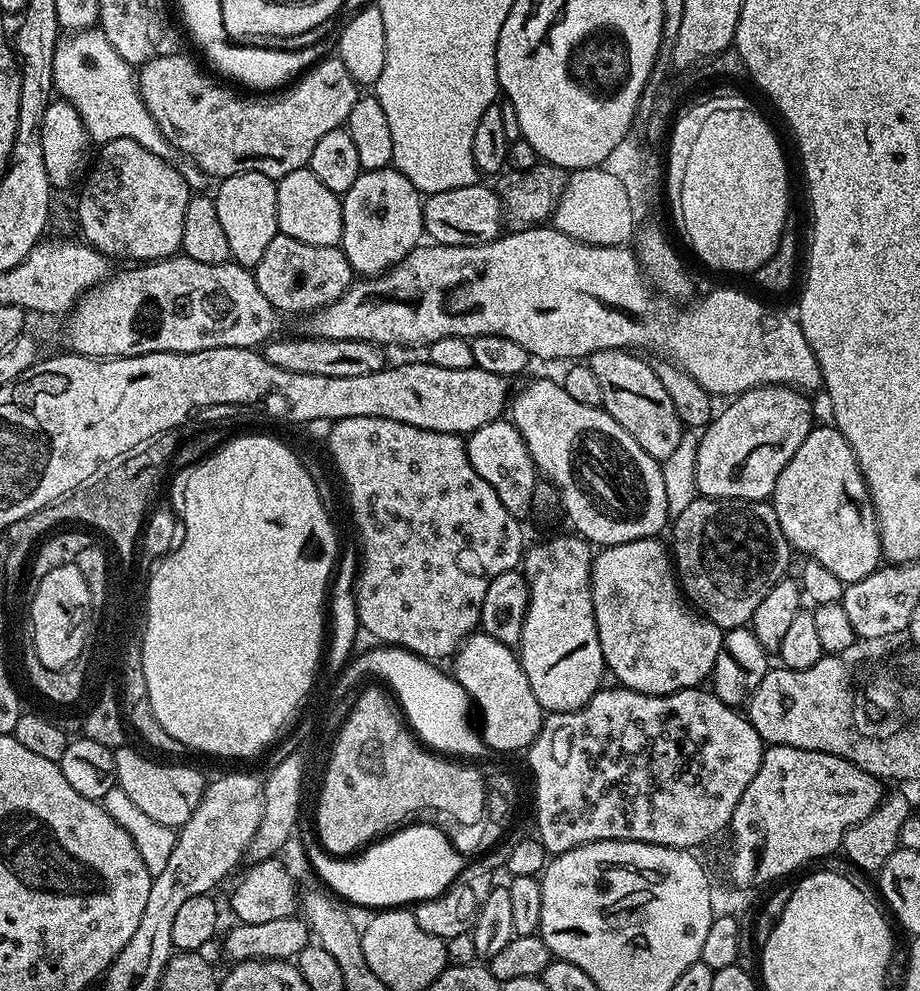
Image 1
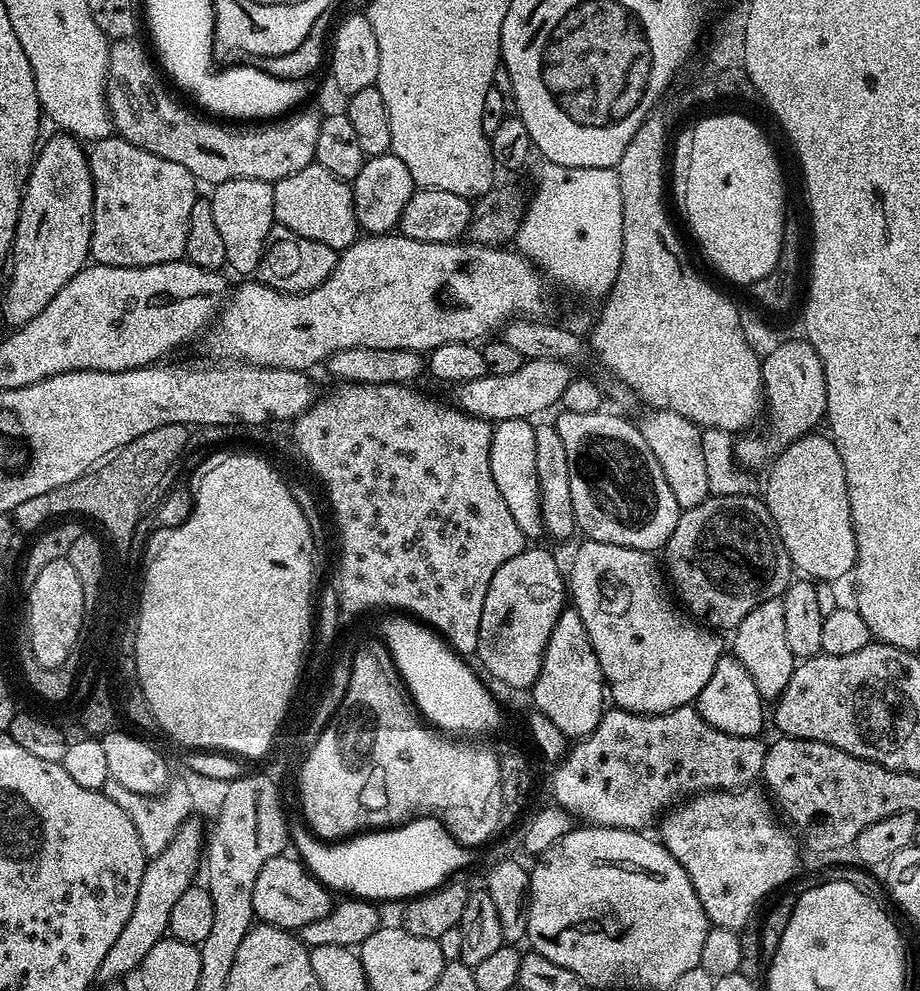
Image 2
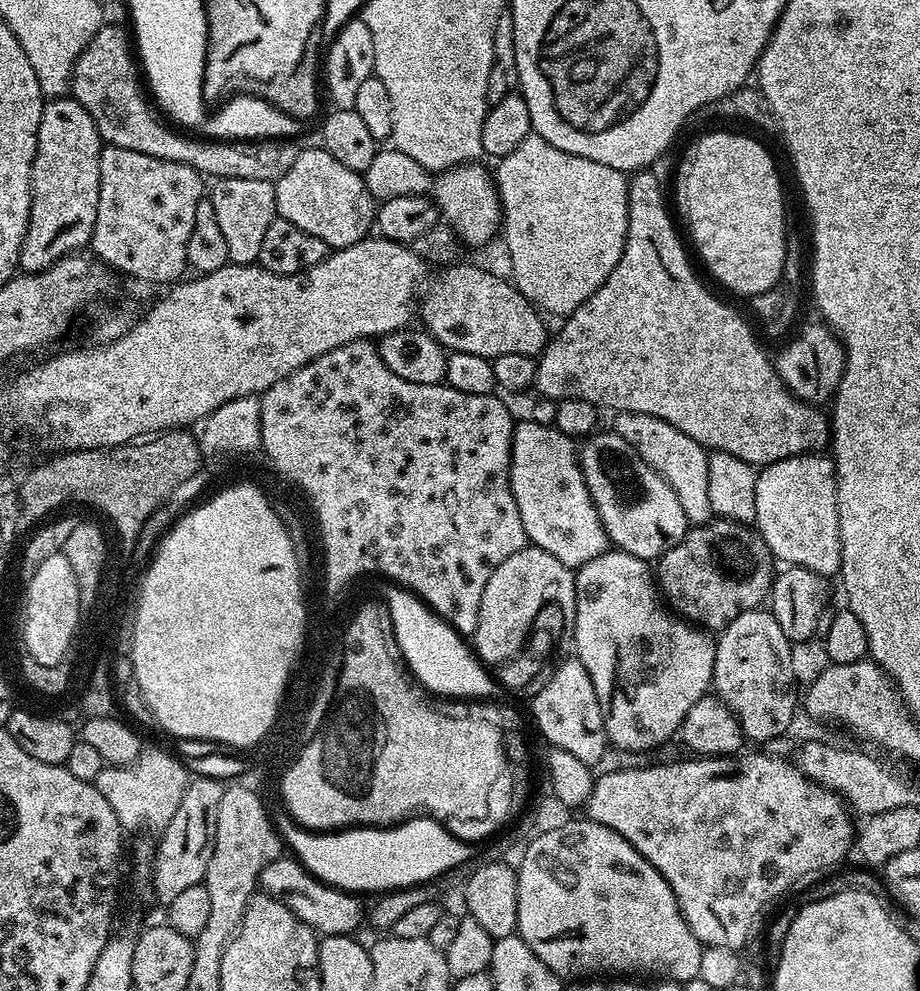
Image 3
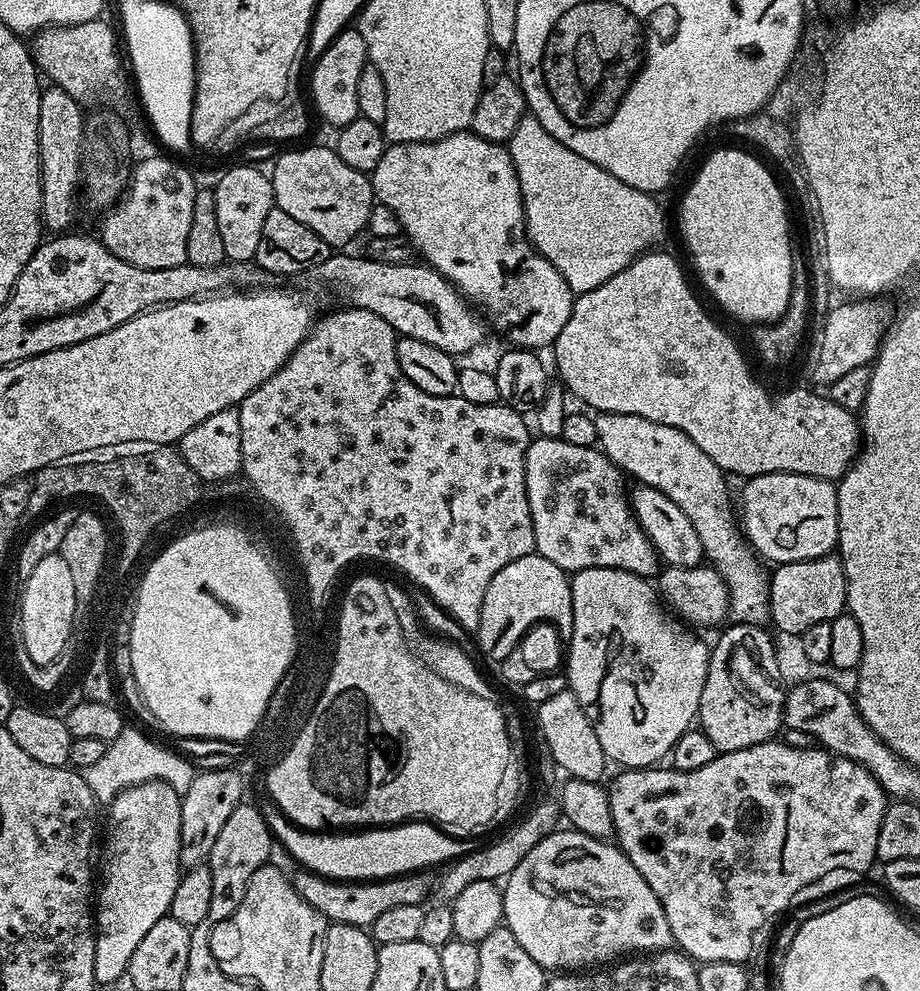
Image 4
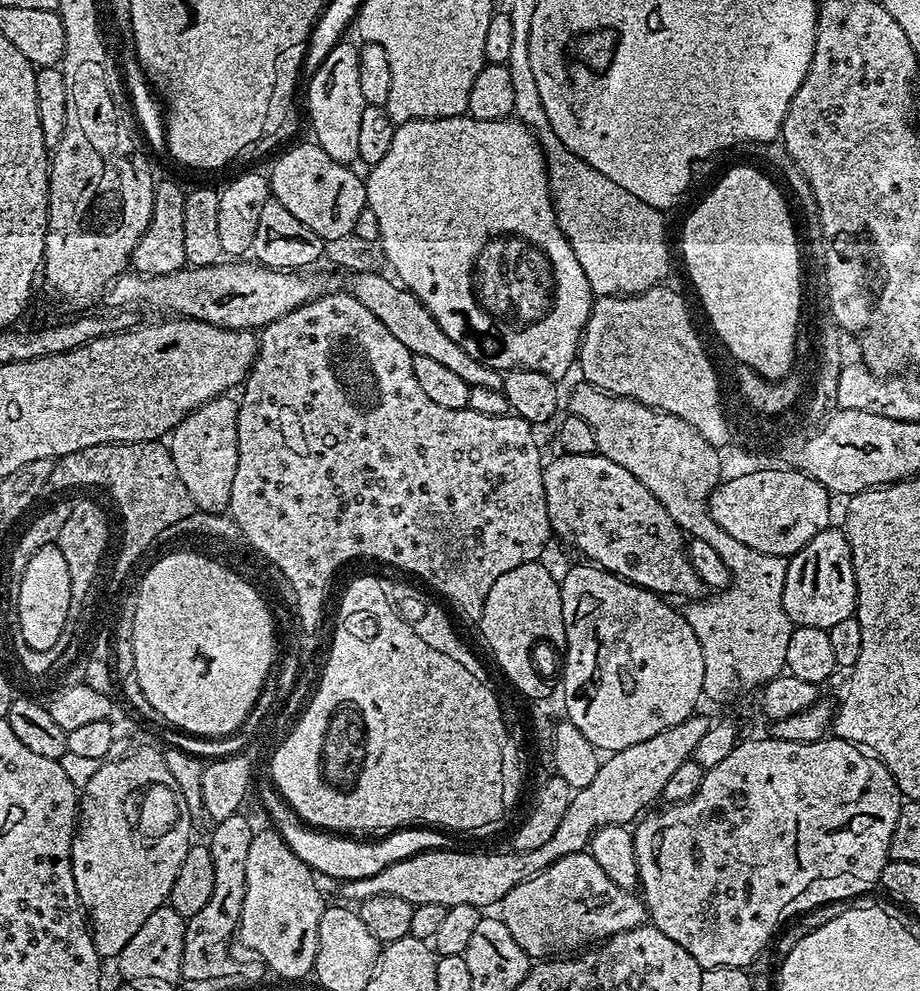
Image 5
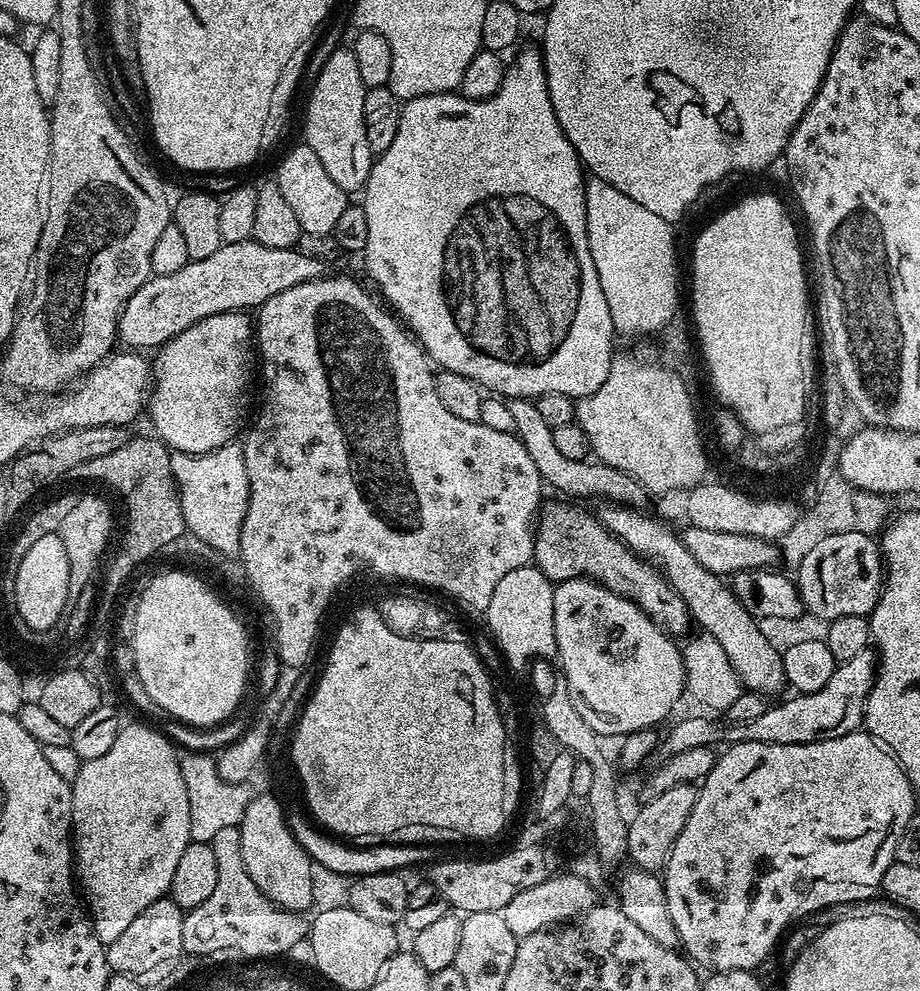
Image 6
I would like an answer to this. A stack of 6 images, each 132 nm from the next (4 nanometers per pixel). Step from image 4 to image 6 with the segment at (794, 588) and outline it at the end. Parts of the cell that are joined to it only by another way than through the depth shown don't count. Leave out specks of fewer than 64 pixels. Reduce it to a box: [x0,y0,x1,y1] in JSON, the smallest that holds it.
[794,530,884,622]

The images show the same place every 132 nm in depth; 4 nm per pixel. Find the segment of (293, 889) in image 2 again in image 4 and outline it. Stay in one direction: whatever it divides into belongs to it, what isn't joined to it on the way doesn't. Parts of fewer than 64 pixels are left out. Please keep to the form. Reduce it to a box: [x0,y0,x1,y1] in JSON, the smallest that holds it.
[294,870,430,929]

